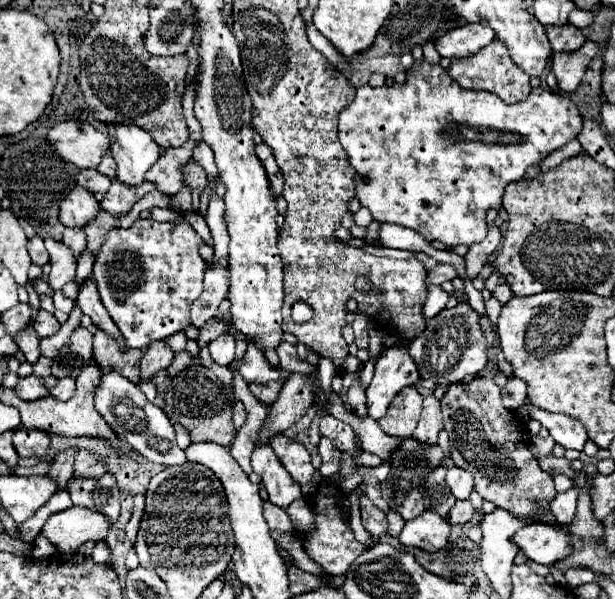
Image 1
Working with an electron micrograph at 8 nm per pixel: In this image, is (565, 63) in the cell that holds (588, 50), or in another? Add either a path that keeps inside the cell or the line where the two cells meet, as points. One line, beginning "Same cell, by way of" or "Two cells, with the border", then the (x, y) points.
Same cell, by way of (577, 57)

